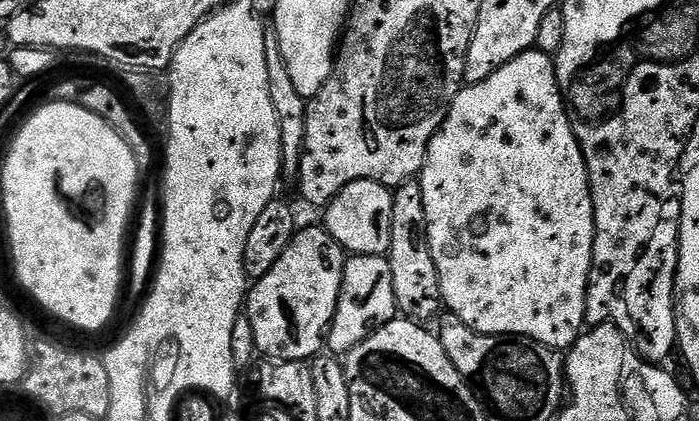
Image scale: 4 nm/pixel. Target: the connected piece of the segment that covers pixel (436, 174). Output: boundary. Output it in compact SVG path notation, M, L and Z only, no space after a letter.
M529 50L518 54L506 66L502 66L490 78L486 78L477 84L470 84L461 87L459 94L454 98L442 126L436 132L436 137L428 143L428 156L424 159L424 171L420 173L420 185L422 186L422 202L426 202L426 222L428 223L428 241L430 250L434 254L434 266L438 266L438 282L440 283L440 298L443 307L453 316L457 316L467 328L473 328L475 332L480 332L484 336L519 336L526 340L537 340L540 344L548 348L557 350L567 350L571 348L572 343L582 335L582 329L585 327L584 311L586 310L587 282L588 275L592 272L592 255L594 254L594 206L592 205L592 191L588 185L588 167L584 161L584 155L580 149L580 144L576 140L576 135L572 129L572 123L568 120L568 112L564 109L564 99L558 86L556 77L556 62L553 57L539 50Z

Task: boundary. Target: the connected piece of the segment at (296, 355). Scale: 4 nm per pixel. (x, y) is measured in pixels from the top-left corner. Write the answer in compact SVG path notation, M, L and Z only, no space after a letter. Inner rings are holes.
M301 227L297 231L290 246L282 250L282 258L274 262L270 274L255 281L246 297L246 315L250 327L254 329L254 342L261 357L272 362L277 360L308 362L321 355L326 344L326 333L332 326L332 319L338 306L345 259L344 248L338 242L334 242L334 238L324 227Z

